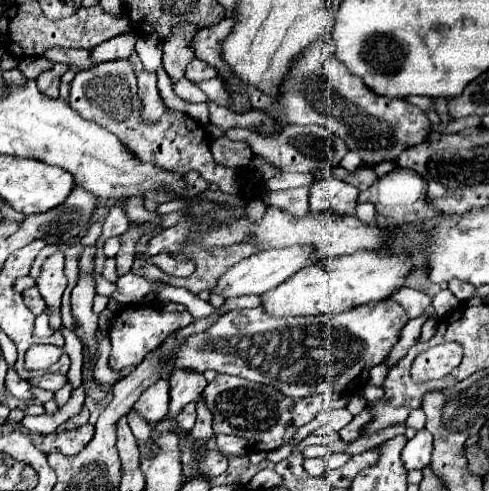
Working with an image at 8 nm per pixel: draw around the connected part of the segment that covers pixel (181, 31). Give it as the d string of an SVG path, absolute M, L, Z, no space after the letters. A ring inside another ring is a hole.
M178 24L172 32L172 36L164 42L164 70L168 72L170 80L176 84L184 78L184 68L188 66L188 60L194 58L194 52L188 48L188 42L196 34L194 24Z

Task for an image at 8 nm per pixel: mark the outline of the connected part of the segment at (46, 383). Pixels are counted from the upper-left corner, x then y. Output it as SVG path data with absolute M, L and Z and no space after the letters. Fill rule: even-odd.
M46 374L44 378L36 378L36 380L28 380L30 384L36 384L36 386L40 386L40 388L48 388L48 390L52 390L52 392L56 392L58 388L62 388L64 384L66 384L66 376L52 376L52 374Z

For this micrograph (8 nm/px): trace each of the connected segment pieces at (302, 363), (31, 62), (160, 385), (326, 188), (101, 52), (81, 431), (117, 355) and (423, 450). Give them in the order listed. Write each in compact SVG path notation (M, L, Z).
M382 300L376 304L352 308L344 314L318 314L318 316L284 316L274 318L264 312L262 306L250 310L230 310L220 316L208 330L186 338L182 348L176 352L174 366L190 368L196 372L204 372L208 368L220 374L232 374L246 378L250 382L268 384L280 390L284 396L312 396L322 392L356 392L358 386L366 384L366 380L356 380L364 370L370 370L376 364L382 364L388 356L390 348L398 342L398 334L406 324L406 312L394 300Z
M40 56L40 58L26 58L26 60L22 60L18 68L22 70L22 74L26 78L38 78L40 72L46 72L46 68L52 68L52 66L54 66L54 62L50 62L48 58Z
M160 378L152 386L148 386L134 408L152 424L162 420L168 414L168 378Z
M324 178L310 186L308 202L310 212L340 212L340 214L354 214L358 198L358 188L336 180Z
M124 32L112 40L102 42L92 50L92 60L96 64L100 62L112 62L112 60L126 60L136 48L136 34L134 32Z
M84 424L74 430L66 430L62 434L32 434L32 444L44 452L62 452L64 456L74 456L78 454L94 436L94 426Z
M128 306L118 310L112 318L112 332L110 332L110 344L112 344L110 368L118 370L140 364L144 356L156 350L170 332L188 326L192 320L194 318L190 316L190 312L164 312L150 306Z
M424 428L420 432L416 432L416 436L412 440L408 440L408 444L402 450L402 462L408 470L412 468L426 468L430 464L430 454L432 454L432 434Z

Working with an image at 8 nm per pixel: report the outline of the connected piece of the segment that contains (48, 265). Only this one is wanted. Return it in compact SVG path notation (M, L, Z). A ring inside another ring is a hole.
M62 252L52 254L44 262L42 274L36 280L35 285L38 286L46 304L52 308L50 324L52 324L54 330L58 330L62 326L62 322L60 322L60 298L62 298L66 286L68 286L68 278L64 274L64 254Z

